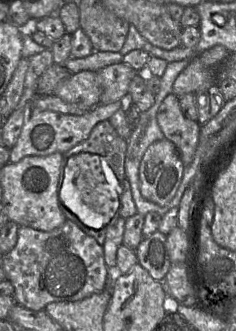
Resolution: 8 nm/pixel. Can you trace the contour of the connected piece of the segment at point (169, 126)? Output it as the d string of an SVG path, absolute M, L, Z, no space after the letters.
M173 93L166 96L159 107L157 121L165 138L177 148L184 165L189 165L193 161L200 139L199 122L184 116L179 97Z

